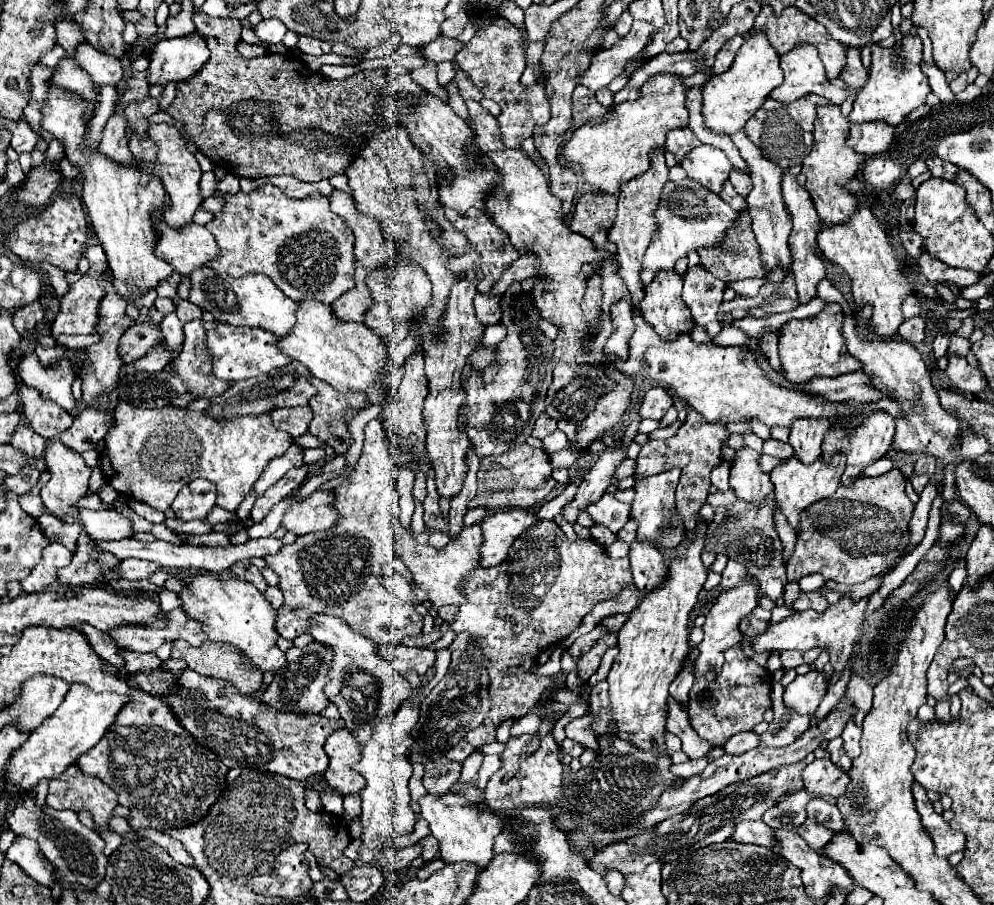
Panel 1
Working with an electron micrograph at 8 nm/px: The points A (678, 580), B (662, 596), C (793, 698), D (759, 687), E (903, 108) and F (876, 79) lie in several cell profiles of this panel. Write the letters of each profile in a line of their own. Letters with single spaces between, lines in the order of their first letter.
A B
C
D
E F

